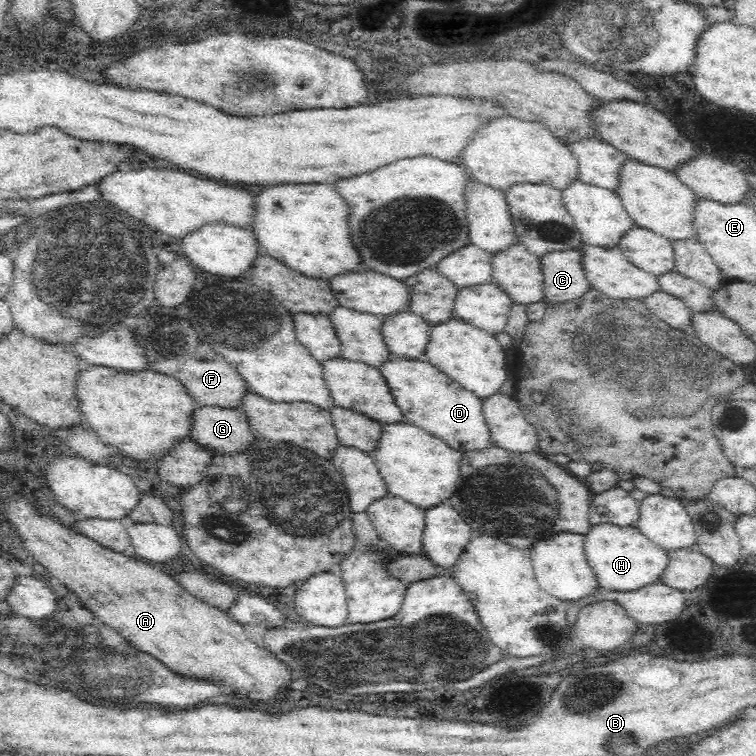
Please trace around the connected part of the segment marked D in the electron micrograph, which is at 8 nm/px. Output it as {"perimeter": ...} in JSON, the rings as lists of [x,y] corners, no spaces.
{"perimeter":[[[392,355],[383,359],[377,369],[390,396],[394,397],[394,404],[402,411],[404,423],[427,430],[461,453],[491,446],[490,431],[482,414],[482,399],[443,374],[428,360],[393,358]]]}

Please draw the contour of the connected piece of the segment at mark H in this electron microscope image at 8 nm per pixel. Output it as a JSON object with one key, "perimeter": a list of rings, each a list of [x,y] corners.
{"perimeter":[[[610,523],[591,525],[583,535],[586,562],[590,565],[599,587],[630,592],[659,582],[662,570],[668,566],[668,555],[654,545],[636,526],[616,526]]]}

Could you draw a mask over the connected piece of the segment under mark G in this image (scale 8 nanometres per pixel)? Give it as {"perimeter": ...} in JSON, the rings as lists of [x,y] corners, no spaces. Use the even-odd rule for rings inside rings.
{"perimeter":[[[197,406],[190,420],[190,438],[212,452],[244,451],[255,438],[250,433],[248,417],[239,408]]]}

